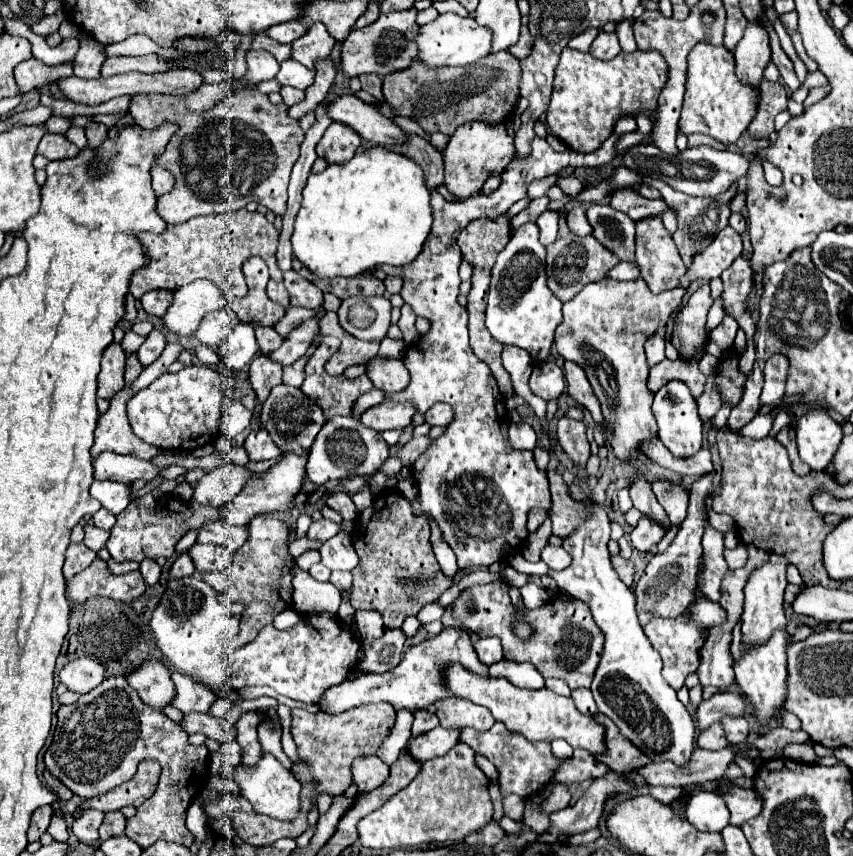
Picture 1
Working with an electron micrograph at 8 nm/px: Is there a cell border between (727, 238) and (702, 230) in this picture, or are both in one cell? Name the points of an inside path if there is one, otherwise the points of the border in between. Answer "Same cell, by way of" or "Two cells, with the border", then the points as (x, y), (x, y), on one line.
Two cells, with the border (693, 256), (694, 253), (705, 249), (706, 245), (709, 245), (710, 241), (713, 241), (714, 237), (717, 237), (717, 234), (728, 225)

